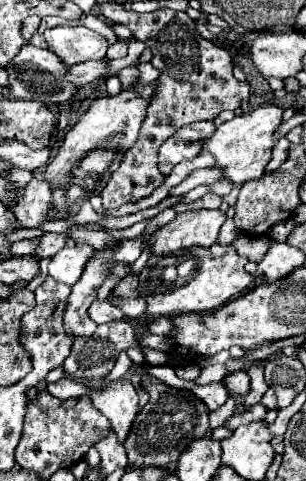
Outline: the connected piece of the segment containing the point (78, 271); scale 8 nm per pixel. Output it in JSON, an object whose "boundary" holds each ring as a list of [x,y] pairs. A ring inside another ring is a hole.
{"boundary":[[[76,245],[60,249],[48,265],[48,275],[66,285],[74,285],[80,279],[86,263],[92,259],[94,251],[96,249],[92,245]]]}

